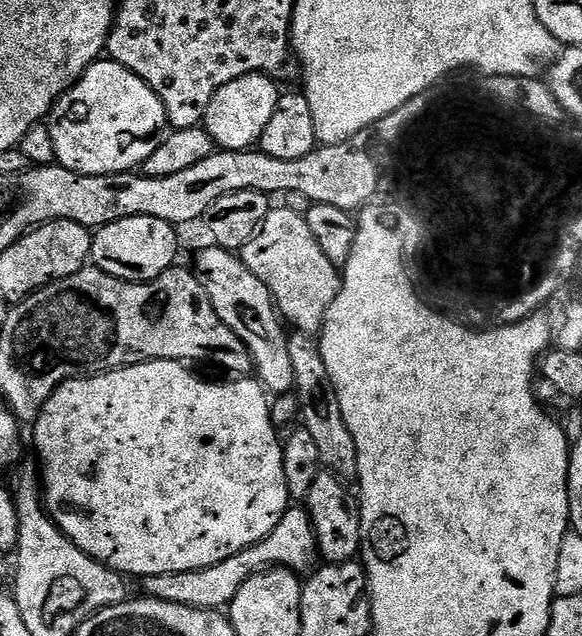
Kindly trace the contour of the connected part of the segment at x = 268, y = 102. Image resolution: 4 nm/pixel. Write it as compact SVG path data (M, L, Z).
M245 75L236 77L236 81L228 81L212 97L212 105L208 105L204 126L208 137L212 137L215 148L223 151L248 151L261 140L268 121L272 121L272 113L276 113L279 84L268 75Z

